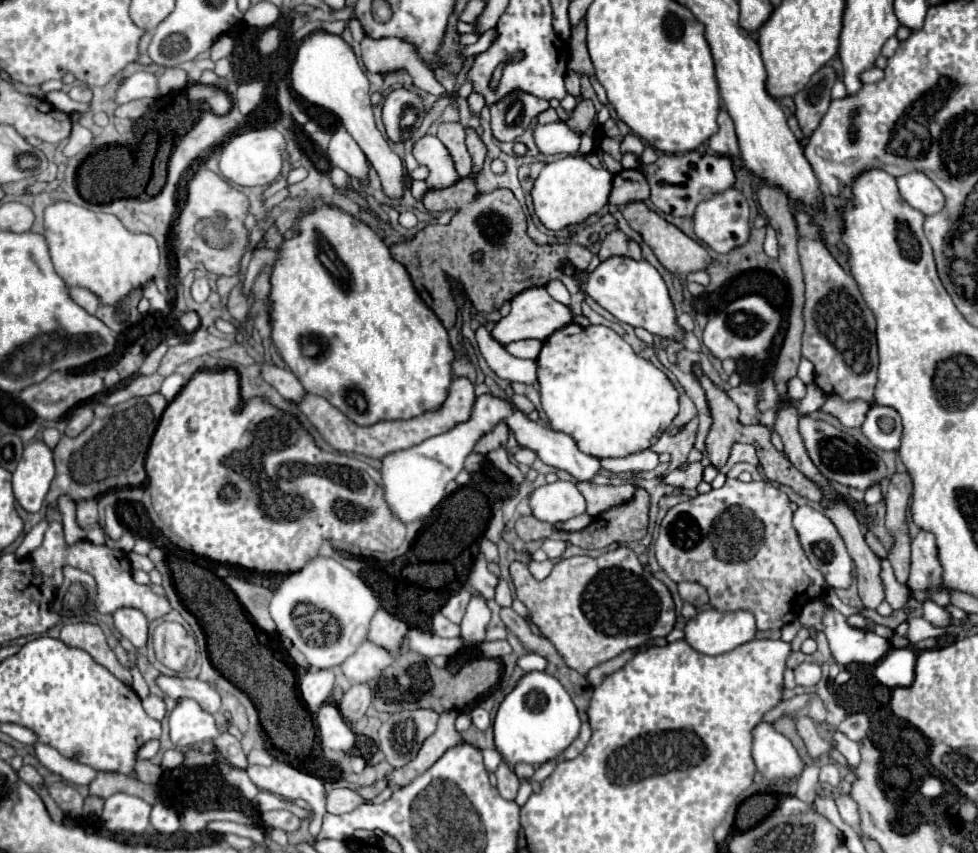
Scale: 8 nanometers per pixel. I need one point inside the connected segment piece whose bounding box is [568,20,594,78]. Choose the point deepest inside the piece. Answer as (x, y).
(580, 63)

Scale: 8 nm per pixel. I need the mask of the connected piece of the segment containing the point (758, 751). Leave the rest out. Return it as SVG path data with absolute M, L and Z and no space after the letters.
M760 722L752 730L754 746L752 746L752 758L756 762L756 768L768 778L782 778L782 776L798 776L804 768L804 762L800 760L796 748L792 742L776 732L772 724Z

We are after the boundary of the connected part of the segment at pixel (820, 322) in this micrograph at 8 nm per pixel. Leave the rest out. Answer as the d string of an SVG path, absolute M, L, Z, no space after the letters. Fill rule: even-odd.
M796 204L796 208L796 222L804 236L798 242L798 254L806 284L802 356L814 364L814 382L824 394L836 394L844 402L864 400L874 404L874 386L878 380L874 316L866 308L854 278L840 268L840 264L826 250L824 242L816 238L816 228L810 224L810 214L802 212L800 204Z

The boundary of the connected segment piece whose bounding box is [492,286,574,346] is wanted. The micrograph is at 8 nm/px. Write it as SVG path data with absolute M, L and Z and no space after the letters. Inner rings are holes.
M538 286L538 288L528 288L526 292L520 292L514 300L512 300L512 310L508 314L508 318L502 318L500 322L494 324L492 330L492 338L498 340L500 344L510 344L516 340L524 340L524 338L536 338L536 340L546 340L550 334L554 334L556 330L568 326L570 322L574 322L574 314L568 306L560 304L558 300L554 300L546 288Z

